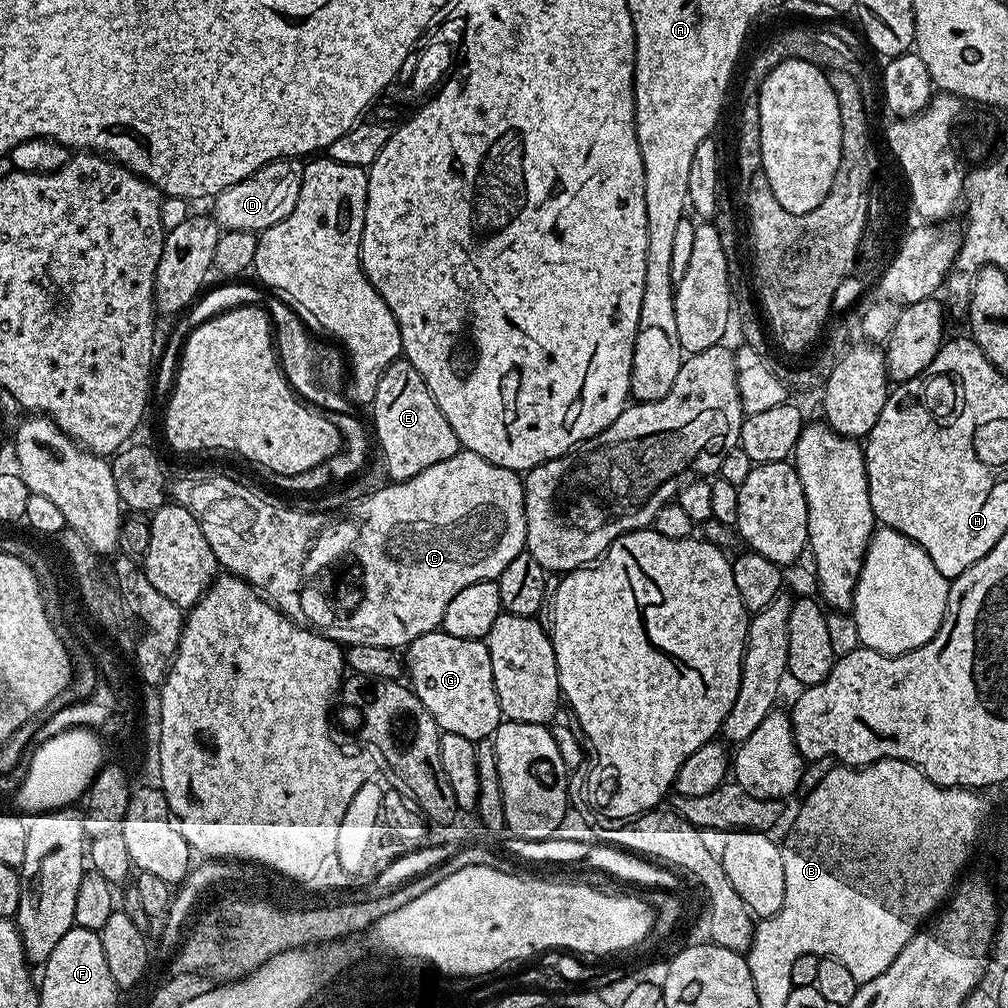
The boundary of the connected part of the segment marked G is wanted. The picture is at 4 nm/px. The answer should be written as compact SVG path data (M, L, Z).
M443 630L427 632L422 634L422 638L414 638L414 642L408 645L406 649L406 676L410 681L410 687L415 692L416 697L422 702L422 706L426 706L426 710L434 718L434 722L440 727L441 732L449 732L450 734L462 734L462 738L470 738L473 742L478 740L487 740L495 733L496 728L502 722L500 714L500 703L498 702L498 694L494 690L494 666L490 666L490 650L484 640L471 640L470 638L454 638L454 634L446 634Z

